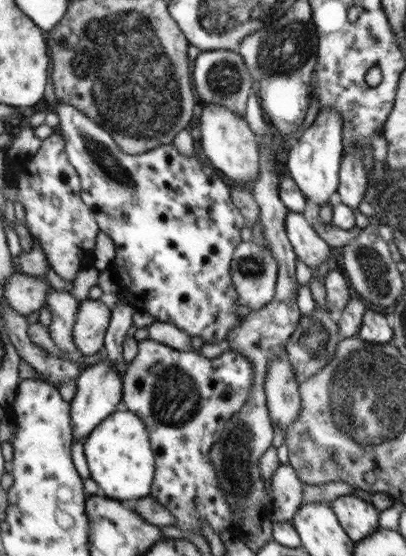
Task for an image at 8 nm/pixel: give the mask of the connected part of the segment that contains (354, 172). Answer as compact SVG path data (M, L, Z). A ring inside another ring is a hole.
M343 155L339 168L339 185L337 195L339 201L350 209L358 209L358 204L365 200L368 178L364 171L364 163L352 155Z

